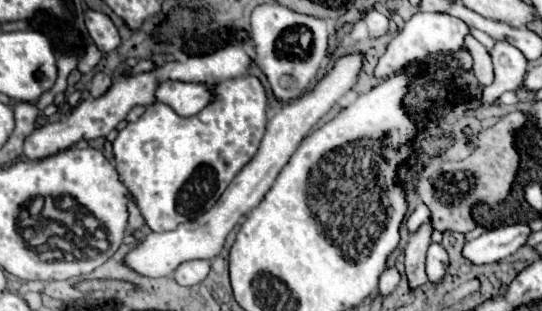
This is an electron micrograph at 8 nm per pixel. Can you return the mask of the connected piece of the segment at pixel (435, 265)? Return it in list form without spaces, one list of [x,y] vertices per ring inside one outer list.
[[[432,243],[428,247],[428,259],[426,259],[426,273],[428,273],[428,279],[432,283],[442,283],[444,277],[446,277],[446,269],[448,269],[448,253],[444,251],[442,245],[438,243]]]

